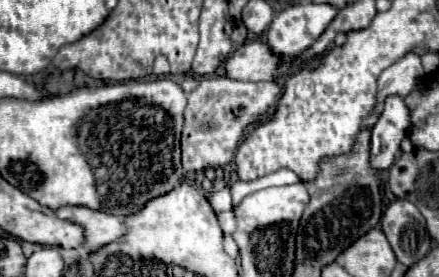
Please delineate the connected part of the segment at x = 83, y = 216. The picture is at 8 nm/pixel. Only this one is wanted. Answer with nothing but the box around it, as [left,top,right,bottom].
[57,207,127,255]

